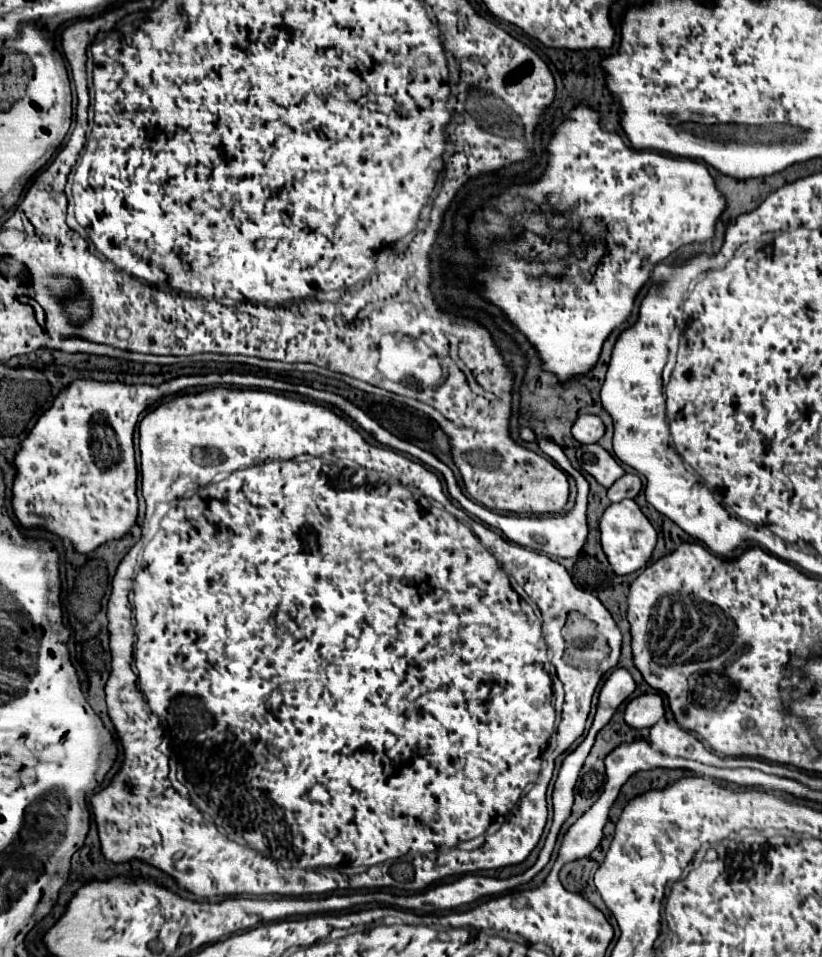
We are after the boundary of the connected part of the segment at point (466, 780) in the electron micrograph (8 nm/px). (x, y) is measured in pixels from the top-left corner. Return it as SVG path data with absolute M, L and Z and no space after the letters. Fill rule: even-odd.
M212 387L212 389L204 389L204 391L198 391L198 393L182 393L182 395L176 395L176 397L172 397L172 399L170 399L170 401L162 401L162 403L160 403L160 405L156 405L156 407L154 407L154 409L152 409L152 411L148 411L148 413L146 413L146 415L144 415L144 417L142 417L142 421L140 421L140 425L138 425L138 433L140 433L140 453L142 453L142 459L140 459L140 471L142 471L142 495L144 495L144 499L146 499L146 513L148 513L148 517L146 517L146 525L148 525L148 519L150 519L150 517L152 517L152 513L154 513L154 509L156 509L156 505L158 505L158 503L172 503L172 505L174 505L174 503L180 503L180 505L174 505L174 507L172 507L172 509L170 509L170 511L168 511L168 515L166 515L166 517L164 517L164 519L162 519L162 523L160 523L160 531L158 531L158 533L156 533L156 535L154 535L154 539L152 539L152 541L150 541L150 543L148 543L148 545L146 545L146 549L144 549L144 555L142 555L142 565L140 565L140 569L138 569L138 573L136 573L136 577L134 577L134 617L136 617L136 635L138 635L138 641L136 641L136 667L138 667L138 677L140 677L140 687L142 687L142 691L140 691L140 687L138 687L138 677L136 677L136 673L134 673L134 671L132 671L132 649L134 649L134 639L136 639L136 635L134 635L134 629L132 629L132 625L130 625L130 615L132 615L132 605L130 605L130 601L128 601L128 595L130 595L130 577L132 577L132 573L134 573L134 565L136 565L136 557L138 557L138 547L134 547L134 549L132 549L132 551L128 551L128 555L126 555L126 557L124 557L124 559L122 559L122 563L120 563L120 565L118 565L118 571L116 571L116 575L114 575L114 579L112 579L112 595L110 595L110 601L108 601L108 631L110 631L110 653L112 653L112 673L110 673L110 677L108 677L108 683L106 683L106 705L108 705L108 717L110 717L110 721L112 721L112 725L114 725L114 729L116 729L116 733L118 733L118 739L120 739L120 743L122 743L122 749L124 749L124 763L122 763L122 767L120 767L120 769L118 769L118 771L116 771L116 775L114 775L114 777L112 777L112 783L110 783L110 785L106 785L106 787L104 787L104 789L102 789L102 791L100 791L100 793L96 793L96 795L94 795L94 797L92 797L92 799L90 799L90 805L92 805L92 811L94 811L94 821L96 821L96 827L98 827L98 835L100 835L100 843L102 843L102 853L104 853L104 855L106 855L106 859L110 859L110 861L130 861L130 859L142 859L142 861L146 861L146 863L150 863L150 865L154 865L154 867L158 867L158 869L162 869L162 871L166 871L166 873L170 873L170 875L172 875L172 877L174 877L174 879L176 879L176 881L178 881L178 883L180 883L180 885L182 885L182 887L186 887L186 889L188 889L188 891L192 891L192 893L194 893L194 895L198 895L198 897L216 897L216 895L246 895L246 893L248 893L248 895L288 895L288 897L300 897L300 895L322 895L322 893L330 893L330 891L338 891L338 889L386 889L386 887L392 887L392 889L398 889L398 891L404 891L404 893L416 893L416 891L422 891L422 889L426 889L426 887L428 887L428 885L432 885L432 883L436 883L436 881L440 881L440 877L450 877L450 875L464 875L464 873L474 873L474 871L482 871L482 869L498 869L498 867L506 867L506 865L516 865L516 863L522 863L522 861L524 861L524 859L526 859L526 857L528 857L528 855L530 855L530 851L532 851L532 849L534 849L534 847L536 847L536 843L538 843L538 839L540 839L540 835L542 835L542 831L544 831L544 825L546 825L546 819L548 819L548 803L546 803L546 787L548 787L548 783L550 783L550 779L552 779L552 769L554 769L554 765L552 765L552 761L554 761L554 759L556 759L556 757L558 757L558 755L560 755L560 753L562 753L562 751L566 751L566 749L568 749L568 747L570 747L570 745L572 745L572 743L574 743L574 741L576 741L576 739L578 739L578 737L580 737L580 735L582 735L582 733L584 733L584 727L586 727L586 719L588 719L588 713L590 713L590 703L592 703L592 695L594 695L594 691L596 691L596 689L592 689L592 687L594 687L594 685L598 685L598 683L600 683L600 679L602 679L602 675L604 675L604 673L608 673L608 671L610 671L610 669L614 669L614 667L616 667L616 665L618 665L618 659L620 659L620 649L622 649L622 631L620 631L620 627L618 627L618 625L616 625L616 621L614 621L614 617L612 617L612 613L610 613L610 611L608 611L608 609L606 609L606 607L604 607L604 605L602 605L602 601L598 601L598 597L594 597L594 595L590 595L590 593L586 593L586 591L582 591L582 589L578 589L578 587L576 587L576 583L574 583L574 581L572 581L572 577L570 577L570 573L568 573L568 571L566 571L566 567L564 567L564 565L560 565L560 563L558 563L558 561L552 561L552 559L550 559L550 557L546 557L546 555L540 555L540 553L536 553L536 551L530 551L530 549L524 549L524 547L520 547L520 545L516 545L516 543L510 543L510 541L506 541L506 539L502 539L502 537L500 537L500 535L498 535L498 537L494 537L494 535L496 535L496 533L492 533L492 531L490 531L490 529L488 529L488 527L486 527L486 525L482 525L482 523L476 523L476 521L473 521L473 520L472 520L472 518L471 518L471 517L469 517L469 514L468 514L468 513L466 513L466 512L465 512L465 511L464 511L464 510L463 510L463 509L457 509L457 507L456 507L456 506L455 506L455 505L454 505L454 504L453 504L453 503L452 503L452 501L450 501L450 499L448 499L448 497L446 497L446 495L444 495L444 491L443 491L443 488L442 488L442 483L440 483L440 479L438 479L438 475L436 475L436 473L432 473L432 471L430 471L430 469L426 469L426 467L424 467L424 465L422 465L422 463L416 463L416 461L410 461L410 459L408 459L408 457L404 457L404 455L402 455L402 453L398 453L398 451L394 451L394 449L388 449L388 447L380 447L380 445L372 445L372 443L368 443L368 441L366 441L366 439L364 439L364 437L362 437L362 435L360 435L360 433L358 433L358 431L356 431L356 429L354 429L354 427L352 427L352 425L350 425L350 423L348 423L348 421L346 421L346 419L344 419L344 417L340 417L340 415L336 415L336 413L334 413L334 411L332 411L332 409L330 409L330 407L326 407L326 405L322 405L322 403L316 403L316 401L310 401L310 399L298 399L298 397L286 397L286 395L280 395L280 393L274 393L274 391L262 391L262 389L236 389L236 387ZM226 493L230 493L230 497L234 497L234 501L230 501L230 503L226 503ZM568 611L580 611L580 613L582 613L582 615L586 615L586 617L588 617L588 619L592 619L592 621L594 621L594 623L596 623L596 625L598 625L598 629L600 629L600 633L602 633L602 635L604 635L604 637L606 637L606 639L608 639L608 645L604 645L604 647L566 647L566 649L564 649L564 641L562 641L562 639L564 639L564 633L562 633L562 625L564 625L564 623L566 623L566 615L568 615ZM546 643L548 643L548 648L549 648L549 651L550 651L550 653L551 653L551 655L550 655L550 656L551 656L551 663L552 663L552 664L553 664L553 666L554 666L554 667L555 667L555 672L556 672L556 675L558 675L558 679L560 679L560 681L562 681L562 683L564 683L564 691L566 691L566 699L564 699L564 709L562 709L562 721L560 721L560 725L558 725L558 728L557 728L557 732L556 732L556 740L557 740L557 746L556 746L556 748L555 748L555 750L554 750L554 752L553 752L553 754L552 754L552 757L550 757L550 759L548 759L548 767L544 767L544 769L542 769L542 773L540 773L540 767L542 767L542 751L544 751L544 749L546 749L546 745L550 745L550 739L552 739L552 735L554 735L554 721L556 721L556 709L554 709L554 691L552 691L552 685L554 685L554 681L552 681L552 673L550 673L550 669L552 669L552 665L550 665L550 661L548 661L548 657L546 657ZM154 715L156 715L156 717L158 717L158 719L160 719L160 723L162 723L162 727L164 727L164 737L166 737L166 755L168 755L168 757L170 757L170 759L172 759L172 761L176 761L176 767L178 767L178 775L176 775L176 777L178 777L178 781L180 781L180 783L182 783L182 785L184 785L184 787L186 787L186 789L188 789L188 795L190 795L190 801L192 801L192 803L194 803L194 805L196 805L196 807L194 807L194 805L192 805L192 803L190 803L190 801L188 801L188 799L186 799L186 797L182 797L182 795L180 795L180 793L178 793L178 791L176 791L176 789L174 789L174 787L172 787L172 785L170 785L170 779L168 779L168 757L166 757L166 755L164 755L164 753L160 753L160 749L158 749L158 745L160 745L160 741L162 741L162 727L160 727L160 723L158 723L158 719L156 719L156 717L154 717ZM528 785L532 785L532 787L530 787L530 791L528 791L528 793L526 793L526 795L524 795L524 797L522 797L522 801L520 801L520 803L518 803L518 799L520 799L520 795L522 795L522 791L524 791L524 789L526 789L526 787L528 787ZM202 813L208 813L208 817L230 817L230 835L228 835L228 837L230 837L230 839L234 839L234 841L230 841L230 839L228 839L228 837L226 837L226 835L222 835L222 833L220 833L220 831L218 831L218 829L216 829L216 825L214 825L214 823L212 823L212 821L206 821L206 819L204 819L204 815L202 815ZM290 833L294 833L294 835L296 835L296 857L292 857L292 859L294 859L294 861L290 861ZM478 837L484 837L484 843L480 843L480 845L478 845L478 847L476 847L476 849L460 849L460 845L462 845L462 843L466 843L466 841L472 841L472 839L478 839Z

